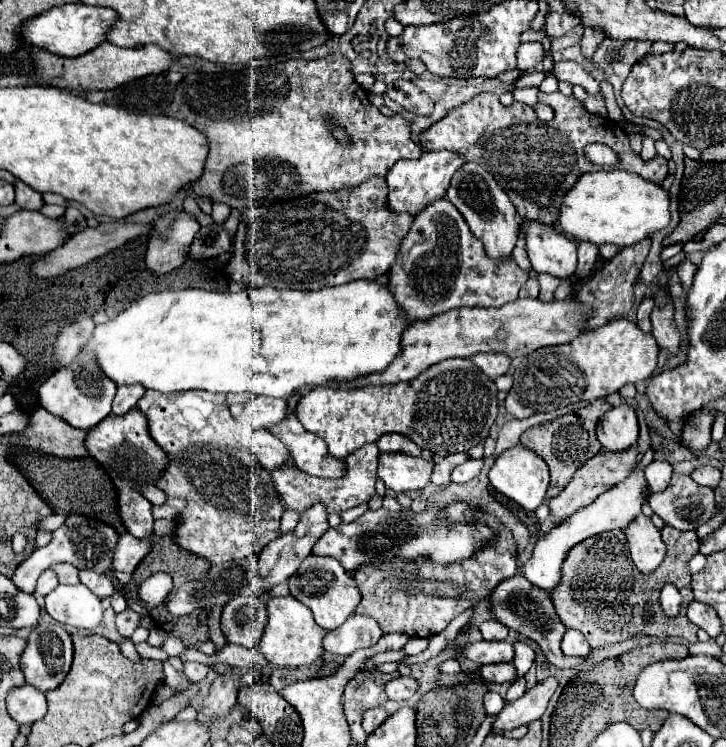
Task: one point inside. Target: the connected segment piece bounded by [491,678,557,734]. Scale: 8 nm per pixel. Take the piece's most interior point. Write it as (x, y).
(532, 704)

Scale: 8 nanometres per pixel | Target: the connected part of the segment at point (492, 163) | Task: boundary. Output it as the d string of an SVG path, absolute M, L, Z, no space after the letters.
M559 90L551 94L541 92L539 102L553 108L555 118L551 122L541 122L535 110L527 104L513 102L511 106L503 106L497 94L481 92L423 130L419 134L419 146L427 152L459 152L465 156L465 160L473 162L485 160L485 168L491 170L491 174L499 180L501 188L517 208L517 214L525 220L537 220L543 224L557 222L557 208L565 192L581 174L599 170L599 166L591 164L583 154L583 148L591 142L605 142L611 146L619 154L623 170L635 172L641 178L657 184L665 180L667 160L655 156L653 160L643 162L639 154L631 150L627 134L617 122L589 114L575 96L563 96Z

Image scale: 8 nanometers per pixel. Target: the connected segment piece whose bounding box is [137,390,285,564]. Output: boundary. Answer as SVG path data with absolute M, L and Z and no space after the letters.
M147 390L137 408L149 418L153 440L169 452L169 468L157 486L167 496L189 500L189 508L181 514L175 530L181 548L209 558L211 564L221 564L259 554L265 544L279 536L279 520L285 508L273 492L269 470L241 450L239 434L235 434L237 422L225 406L225 394L193 390L165 396Z

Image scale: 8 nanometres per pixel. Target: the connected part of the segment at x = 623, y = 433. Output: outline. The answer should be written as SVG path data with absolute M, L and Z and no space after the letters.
M629 404L611 408L597 424L597 438L603 450L625 450L637 442L637 434L637 416Z

